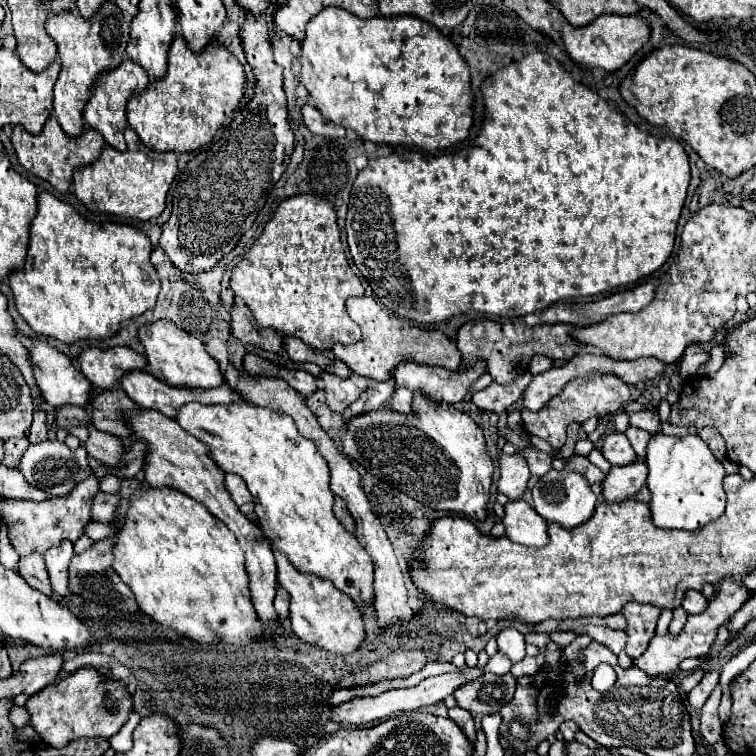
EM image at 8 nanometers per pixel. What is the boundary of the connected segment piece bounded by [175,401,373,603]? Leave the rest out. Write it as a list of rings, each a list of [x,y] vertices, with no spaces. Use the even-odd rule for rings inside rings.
[[[185,403],[177,409],[175,421],[201,443],[207,445],[211,459],[223,473],[237,473],[249,485],[255,497],[255,517],[261,521],[265,537],[283,551],[289,561],[301,571],[321,579],[329,579],[339,591],[347,593],[357,603],[373,599],[373,563],[363,547],[357,543],[353,533],[347,533],[333,513],[333,493],[329,489],[329,467],[313,441],[301,437],[291,417],[277,413],[277,409],[255,407],[251,403],[229,403],[229,405],[201,405]]]

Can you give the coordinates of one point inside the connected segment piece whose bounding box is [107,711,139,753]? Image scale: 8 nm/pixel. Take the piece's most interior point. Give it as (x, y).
(121, 742)

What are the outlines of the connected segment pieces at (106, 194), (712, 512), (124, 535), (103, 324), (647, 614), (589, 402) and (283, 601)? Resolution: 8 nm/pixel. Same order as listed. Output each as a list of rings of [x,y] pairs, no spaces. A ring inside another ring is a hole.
[[[131,127],[125,129],[125,141],[127,151],[117,151],[105,145],[95,163],[75,169],[73,173],[75,195],[85,203],[87,209],[95,213],[127,215],[133,219],[149,221],[153,217],[159,217],[165,209],[167,191],[177,175],[177,155],[157,153],[141,145],[141,139]]]
[[[655,433],[647,445],[647,487],[651,491],[651,517],[661,529],[695,531],[715,521],[725,511],[725,469],[699,435],[673,437]]]
[[[139,485],[129,499],[125,523],[115,537],[113,569],[121,581],[131,587],[139,609],[149,617],[199,643],[223,641],[247,645],[261,637],[261,623],[257,621],[247,587],[243,551],[227,525],[217,521],[203,505],[197,505],[197,501],[173,489],[149,489],[149,485]]]
[[[41,191],[29,239],[25,267],[9,275],[9,287],[15,295],[17,311],[37,335],[49,335],[63,343],[73,343],[77,339],[107,339],[117,333],[123,319],[131,319],[155,307],[159,277],[149,263],[151,241],[137,227],[111,221],[89,221],[81,217],[73,205],[57,199],[49,191]]]
[[[629,603],[629,605],[623,607],[621,613],[627,619],[627,627],[625,627],[627,647],[625,647],[625,653],[631,659],[635,659],[647,649],[651,637],[655,635],[655,623],[661,615],[661,609],[655,609],[653,605]]]
[[[593,375],[589,379],[573,379],[565,385],[565,389],[555,395],[545,407],[541,407],[539,411],[529,411],[529,409],[521,409],[521,417],[523,417],[523,427],[529,435],[541,437],[545,439],[553,449],[559,449],[565,443],[565,429],[571,421],[583,423],[585,419],[597,415],[597,417],[607,417],[609,413],[615,415],[617,411],[621,411],[625,407],[625,403],[631,399],[631,389],[627,383],[623,383],[621,379],[613,377],[613,375]]]
[[[279,587],[277,589],[277,595],[275,595],[275,611],[277,611],[277,621],[287,621],[287,607],[289,607],[289,601],[287,601],[287,593]]]

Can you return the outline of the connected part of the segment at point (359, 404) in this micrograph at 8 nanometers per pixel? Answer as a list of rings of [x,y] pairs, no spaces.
[[[393,375],[389,381],[385,383],[371,383],[369,389],[365,389],[365,393],[361,393],[361,397],[345,409],[343,417],[351,417],[351,415],[359,415],[359,413],[365,413],[365,411],[371,411],[371,409],[377,409],[379,405],[385,405],[389,401],[389,397],[393,395],[393,389],[395,389],[395,381],[393,381]]]

